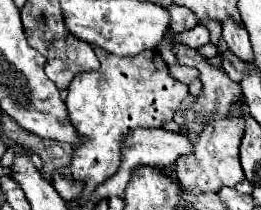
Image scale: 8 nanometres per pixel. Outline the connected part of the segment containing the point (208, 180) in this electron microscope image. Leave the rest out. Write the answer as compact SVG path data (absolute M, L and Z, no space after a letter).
M166 31L166 39L172 41L172 51L174 51L178 63L196 67L200 71L200 79L204 85L202 95L186 111L186 133L192 139L196 151L194 151L194 155L186 155L176 161L178 181L184 189L198 189L202 193L208 193L208 191L216 193L216 191L220 191L220 187L236 187L236 183L240 183L244 179L244 171L242 171L240 157L238 157L240 139L244 135L244 121L240 117L228 119L224 115L228 113L230 103L242 99L240 85L234 83L222 69L208 65L206 59L196 53L196 49L184 47L184 43L176 41L174 35L176 35L174 31Z

